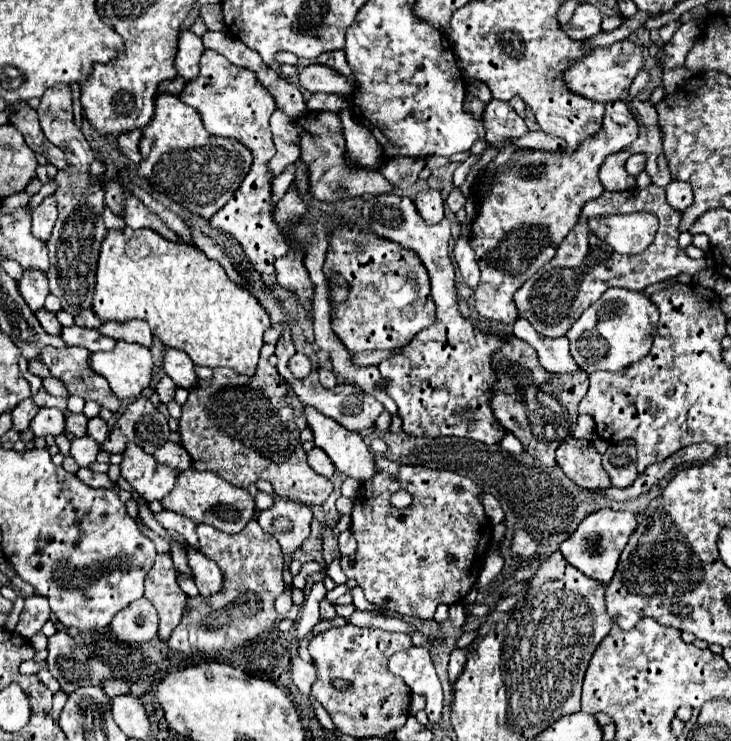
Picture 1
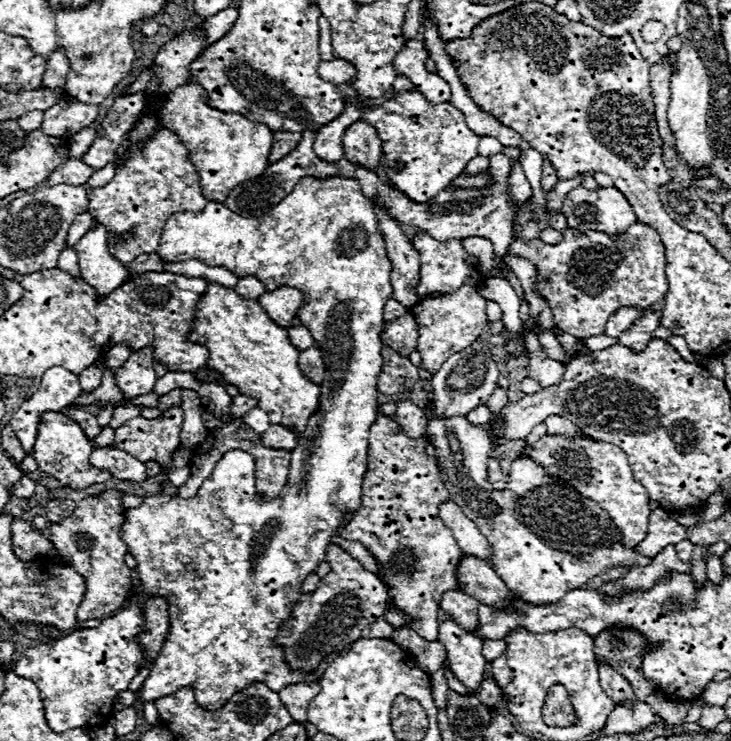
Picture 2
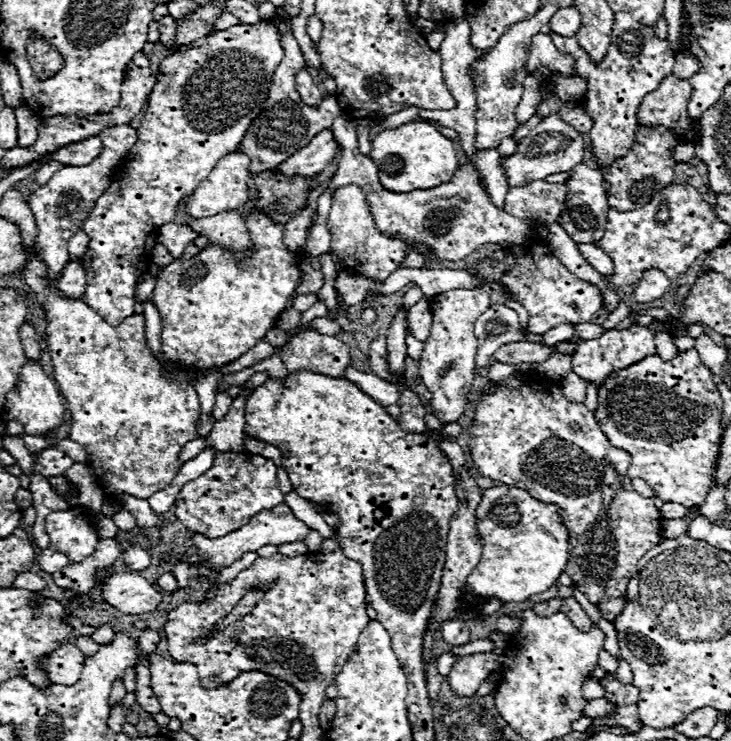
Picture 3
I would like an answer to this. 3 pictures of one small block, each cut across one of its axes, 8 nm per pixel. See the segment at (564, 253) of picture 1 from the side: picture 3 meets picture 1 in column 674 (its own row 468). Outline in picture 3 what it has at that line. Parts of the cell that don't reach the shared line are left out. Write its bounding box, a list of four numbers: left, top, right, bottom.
[174,452,284,538]

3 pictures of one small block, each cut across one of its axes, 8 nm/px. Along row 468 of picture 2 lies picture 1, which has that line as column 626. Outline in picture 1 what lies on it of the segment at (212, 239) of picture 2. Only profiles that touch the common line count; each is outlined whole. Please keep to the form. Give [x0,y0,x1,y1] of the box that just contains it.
[566,212,658,372]

